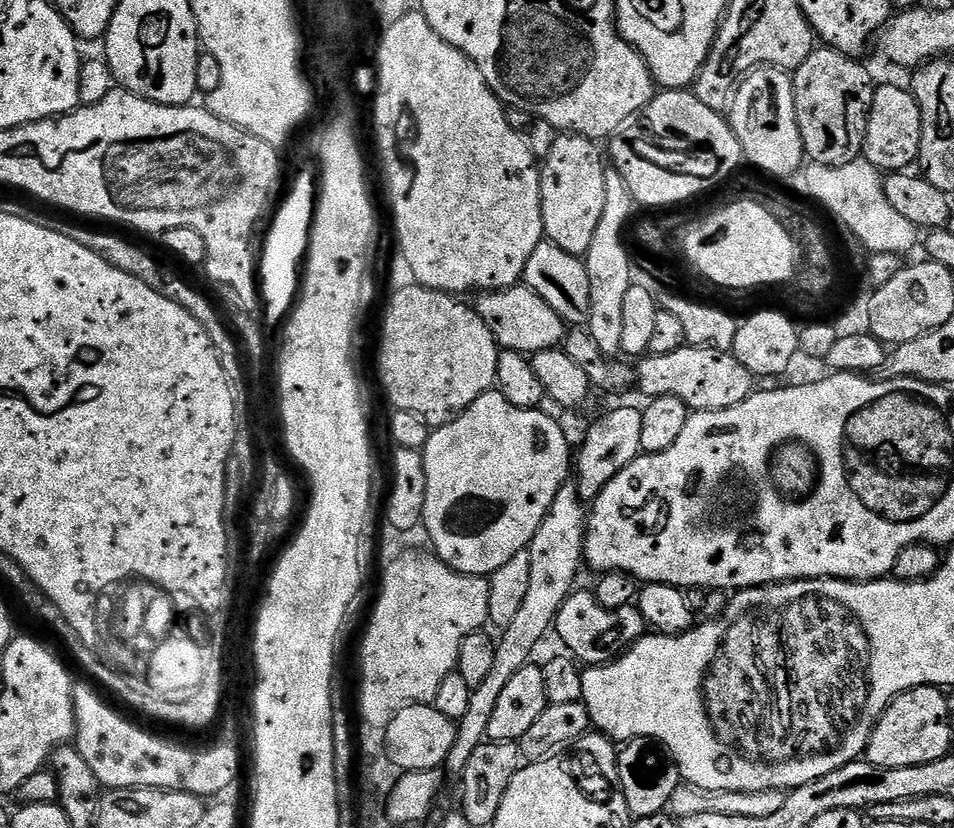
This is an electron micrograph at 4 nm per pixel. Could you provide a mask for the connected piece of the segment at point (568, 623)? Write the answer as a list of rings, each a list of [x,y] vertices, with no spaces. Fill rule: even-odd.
[[[574,590],[566,598],[562,610],[556,616],[554,625],[555,635],[560,635],[560,640],[565,644],[567,651],[581,665],[595,666],[609,664],[624,655],[634,642],[638,642],[646,635],[646,625],[639,608],[629,606],[610,610],[603,608],[598,602],[595,591],[580,592]]]

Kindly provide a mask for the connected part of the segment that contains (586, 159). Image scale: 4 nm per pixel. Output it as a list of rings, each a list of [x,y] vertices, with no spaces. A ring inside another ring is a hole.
[[[571,134],[557,135],[550,154],[543,157],[540,168],[540,193],[542,194],[542,222],[547,243],[557,244],[566,254],[583,257],[594,242],[594,230],[598,230],[598,221],[606,207],[606,156],[601,145],[584,136]]]

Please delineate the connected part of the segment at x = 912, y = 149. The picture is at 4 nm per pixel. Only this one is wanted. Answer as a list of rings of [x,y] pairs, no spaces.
[[[881,83],[873,94],[868,125],[865,126],[863,159],[869,160],[884,174],[903,172],[919,161],[921,138],[922,118],[918,102],[912,97],[911,91],[907,87],[899,88],[896,84]]]

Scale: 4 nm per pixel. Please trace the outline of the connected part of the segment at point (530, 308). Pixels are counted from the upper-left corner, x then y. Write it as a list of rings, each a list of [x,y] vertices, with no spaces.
[[[527,286],[486,292],[477,295],[475,300],[476,313],[482,318],[482,322],[486,322],[486,326],[490,326],[501,349],[531,354],[563,345],[566,335],[564,319],[554,314],[554,310],[550,310],[550,306],[546,306],[546,302],[542,302],[542,298],[538,298],[538,294],[534,294],[534,290]]]

